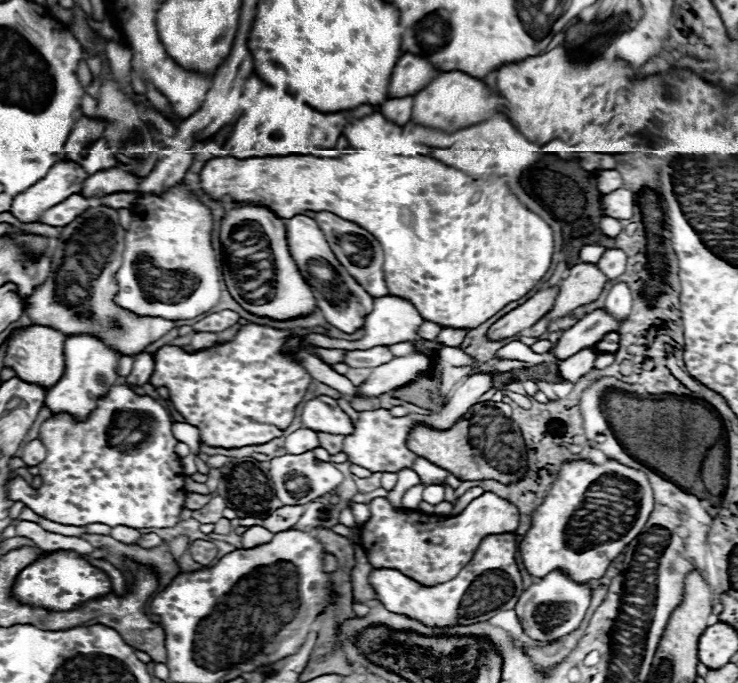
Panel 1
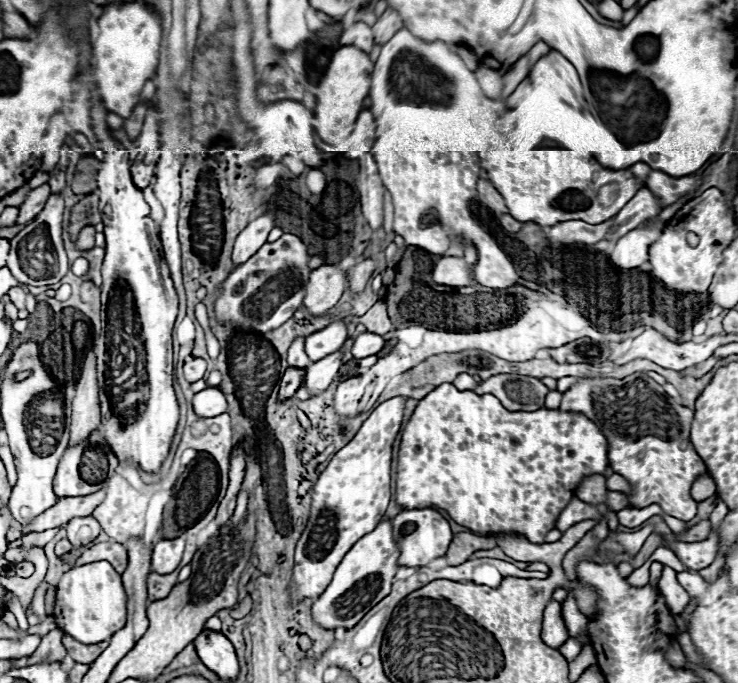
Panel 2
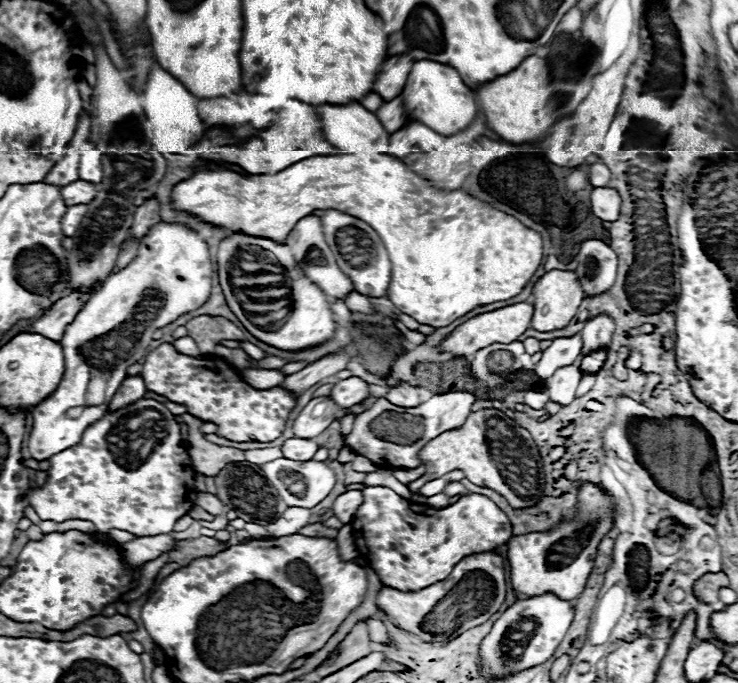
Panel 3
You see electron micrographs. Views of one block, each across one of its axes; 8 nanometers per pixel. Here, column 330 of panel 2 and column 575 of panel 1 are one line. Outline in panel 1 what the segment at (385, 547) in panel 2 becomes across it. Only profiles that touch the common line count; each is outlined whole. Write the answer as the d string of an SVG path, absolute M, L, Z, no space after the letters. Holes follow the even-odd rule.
M554 570L554 572L546 574L544 578L540 578L538 582L534 582L532 586L528 586L524 590L524 594L520 596L514 610L520 618L524 618L528 622L530 628L538 628L538 630L528 630L530 638L552 640L552 638L566 636L580 626L580 622L584 620L584 614L590 606L590 600L592 600L590 584L578 584L572 578L568 578L562 570Z

